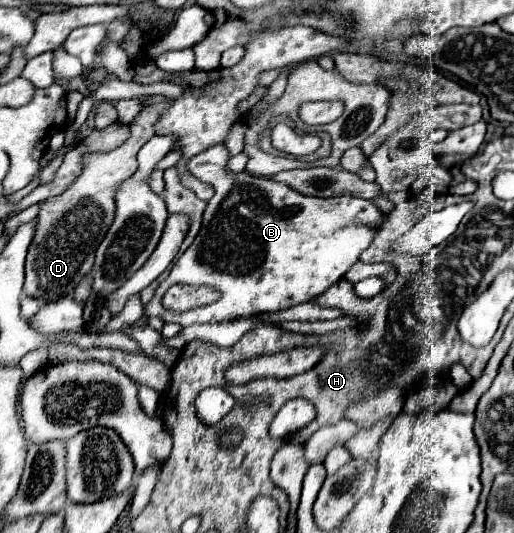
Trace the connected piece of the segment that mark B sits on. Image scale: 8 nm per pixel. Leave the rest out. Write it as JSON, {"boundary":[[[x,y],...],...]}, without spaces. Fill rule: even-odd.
{"boundary":[[[223,144],[189,158],[187,170],[197,180],[211,184],[215,196],[207,202],[197,238],[181,254],[177,264],[173,264],[151,302],[143,306],[145,316],[157,316],[163,322],[175,322],[185,328],[191,324],[231,322],[253,314],[279,312],[309,302],[345,276],[359,260],[359,254],[369,248],[383,220],[381,210],[371,200],[355,200],[353,196],[303,196],[271,178],[245,172],[227,174],[227,160],[229,156]],[[173,284],[209,286],[219,292],[219,298],[213,304],[181,314],[167,312],[161,308],[161,296]]]}

